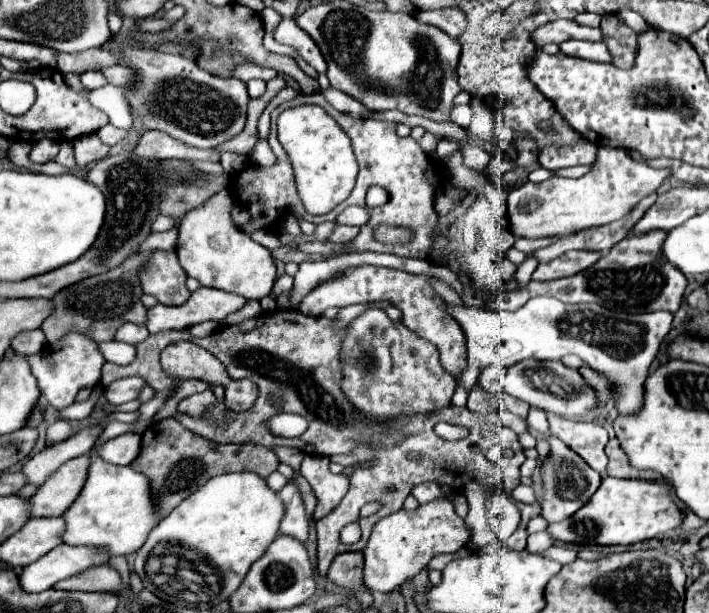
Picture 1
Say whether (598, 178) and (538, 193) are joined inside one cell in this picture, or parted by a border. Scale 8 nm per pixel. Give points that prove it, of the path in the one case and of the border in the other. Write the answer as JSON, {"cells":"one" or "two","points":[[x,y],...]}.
{"cells":"one","points":[[542,195]]}

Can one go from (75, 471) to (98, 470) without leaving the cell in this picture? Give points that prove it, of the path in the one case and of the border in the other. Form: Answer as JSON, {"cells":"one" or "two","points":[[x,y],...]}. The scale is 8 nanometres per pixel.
{"cells":"two","points":[[62,517],[62,514],[74,503],[74,500],[76,500],[84,487],[89,466],[88,455]]}

